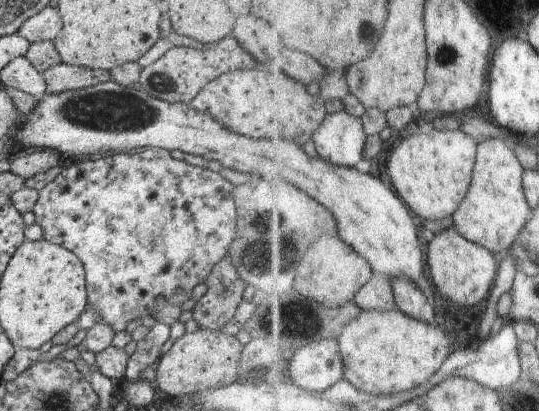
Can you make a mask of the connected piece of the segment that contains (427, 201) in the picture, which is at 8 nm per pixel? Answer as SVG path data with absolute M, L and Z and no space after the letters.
M428 129L404 139L388 163L392 183L417 215L447 218L463 206L474 182L480 143L464 129Z

